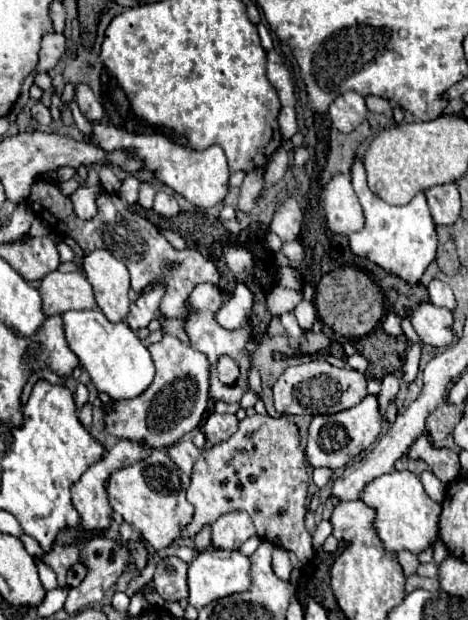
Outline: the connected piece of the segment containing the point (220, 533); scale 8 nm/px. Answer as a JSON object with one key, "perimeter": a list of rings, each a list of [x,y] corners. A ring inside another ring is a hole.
{"perimeter":[[[233,511],[233,513],[221,515],[213,523],[215,549],[237,549],[253,535],[255,535],[255,525],[245,511]]]}

